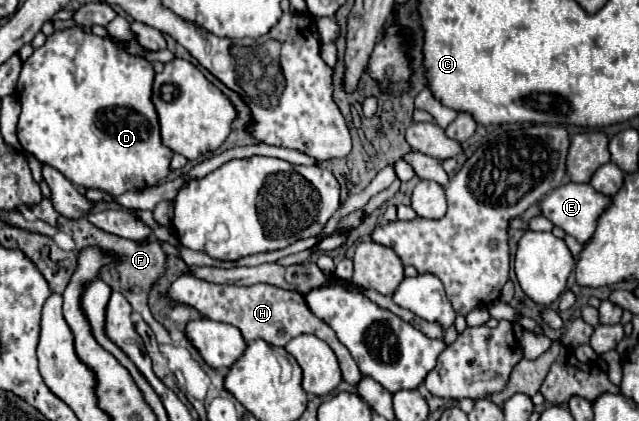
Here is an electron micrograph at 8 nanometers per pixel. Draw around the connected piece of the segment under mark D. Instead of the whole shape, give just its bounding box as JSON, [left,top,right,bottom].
[16,26,174,196]

